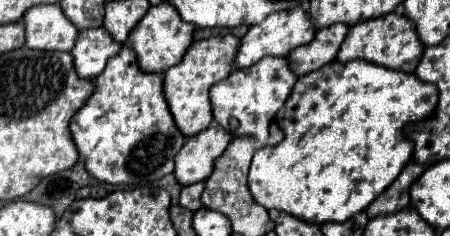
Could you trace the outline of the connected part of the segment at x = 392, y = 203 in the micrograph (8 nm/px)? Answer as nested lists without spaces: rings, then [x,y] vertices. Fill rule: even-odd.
[[[409,162],[407,168],[403,168],[403,172],[391,184],[391,188],[387,188],[387,192],[383,192],[383,196],[379,196],[367,208],[367,216],[375,218],[381,214],[393,214],[393,212],[407,208],[409,206],[409,186],[415,182],[415,178],[419,178],[419,174],[423,174],[423,170],[425,166]]]

